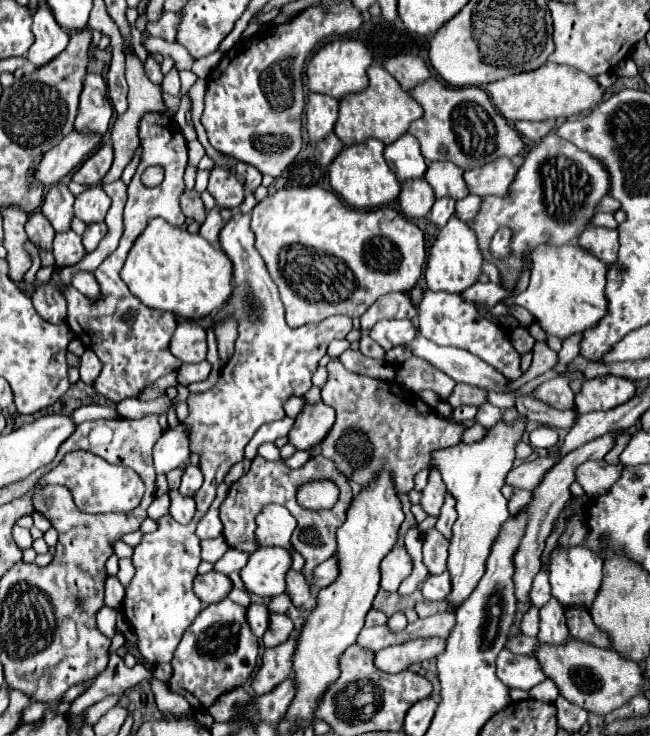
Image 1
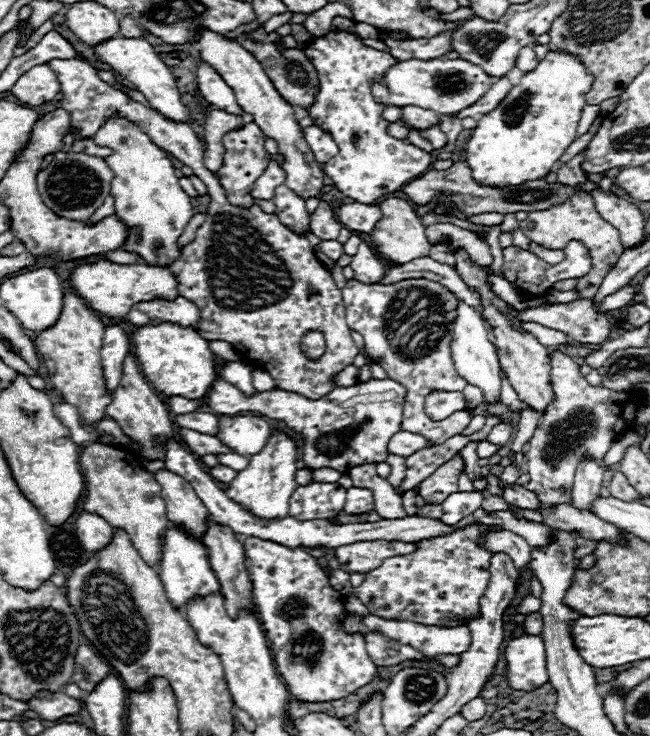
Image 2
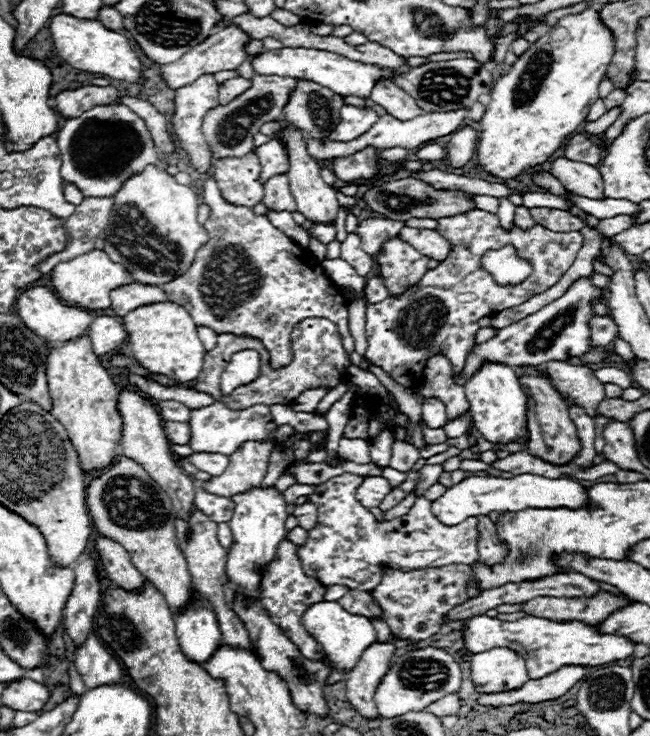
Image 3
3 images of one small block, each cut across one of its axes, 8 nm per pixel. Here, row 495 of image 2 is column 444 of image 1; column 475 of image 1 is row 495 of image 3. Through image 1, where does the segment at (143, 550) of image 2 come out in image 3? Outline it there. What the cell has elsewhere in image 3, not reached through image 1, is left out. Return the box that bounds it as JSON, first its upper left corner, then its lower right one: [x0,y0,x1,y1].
[86,456,192,612]

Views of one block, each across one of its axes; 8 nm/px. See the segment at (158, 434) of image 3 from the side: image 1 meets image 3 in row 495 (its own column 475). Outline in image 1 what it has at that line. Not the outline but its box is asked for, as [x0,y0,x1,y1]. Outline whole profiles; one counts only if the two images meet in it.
[464,158,516,196]

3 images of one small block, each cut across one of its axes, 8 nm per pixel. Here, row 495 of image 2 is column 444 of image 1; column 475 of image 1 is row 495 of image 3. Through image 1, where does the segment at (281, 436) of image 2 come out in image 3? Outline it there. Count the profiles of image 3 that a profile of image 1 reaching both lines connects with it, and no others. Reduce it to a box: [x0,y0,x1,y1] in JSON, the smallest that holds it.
[226,486,288,598]

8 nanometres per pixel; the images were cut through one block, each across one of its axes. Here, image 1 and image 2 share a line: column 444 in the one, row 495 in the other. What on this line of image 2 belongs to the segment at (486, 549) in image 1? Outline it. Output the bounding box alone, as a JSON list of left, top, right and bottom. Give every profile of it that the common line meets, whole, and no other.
[442,490,484,524]

